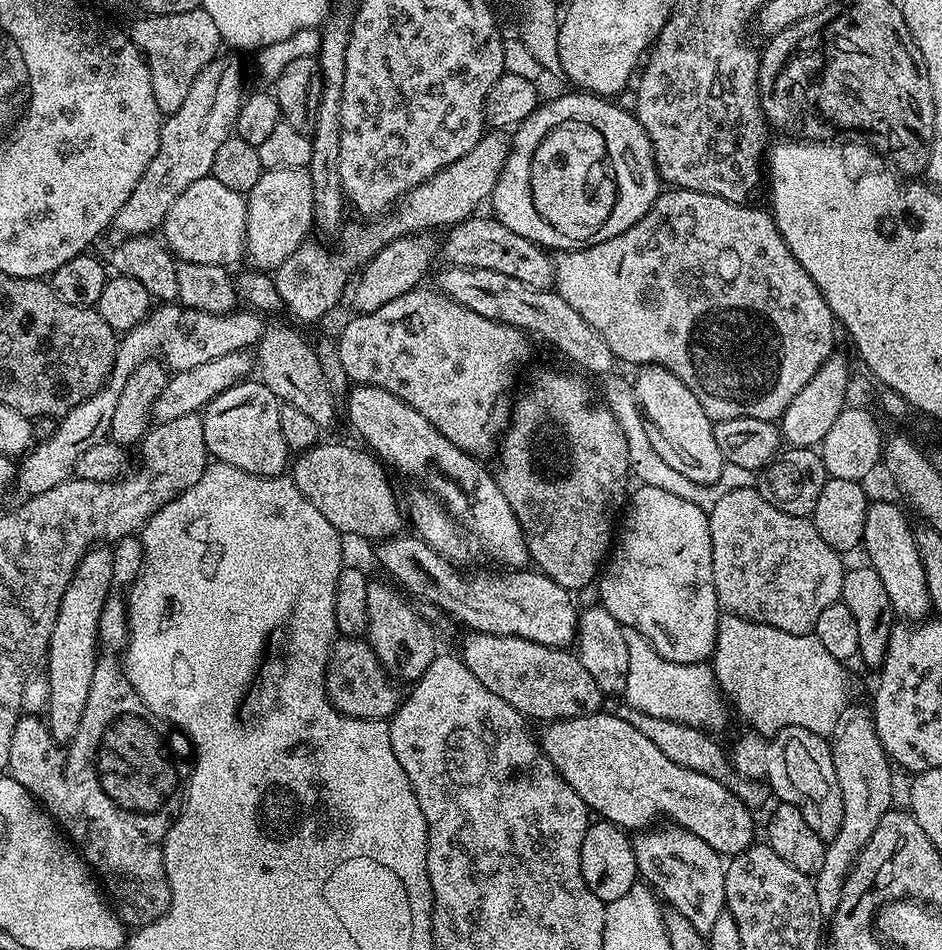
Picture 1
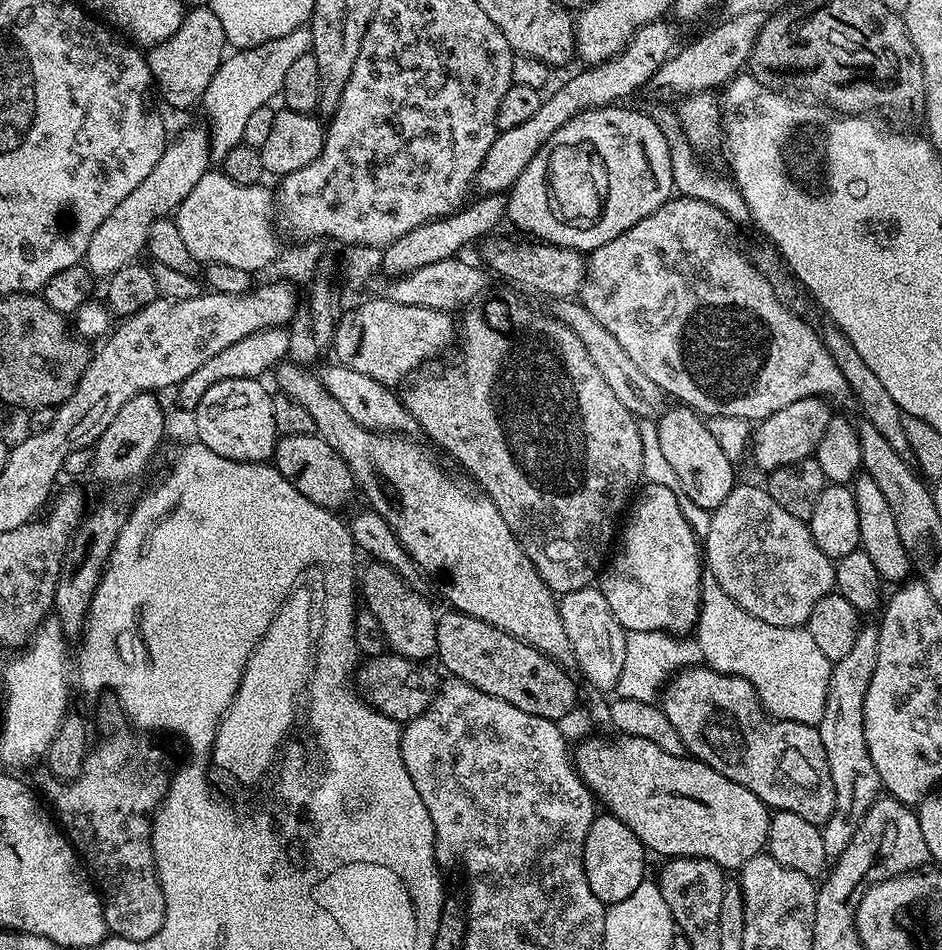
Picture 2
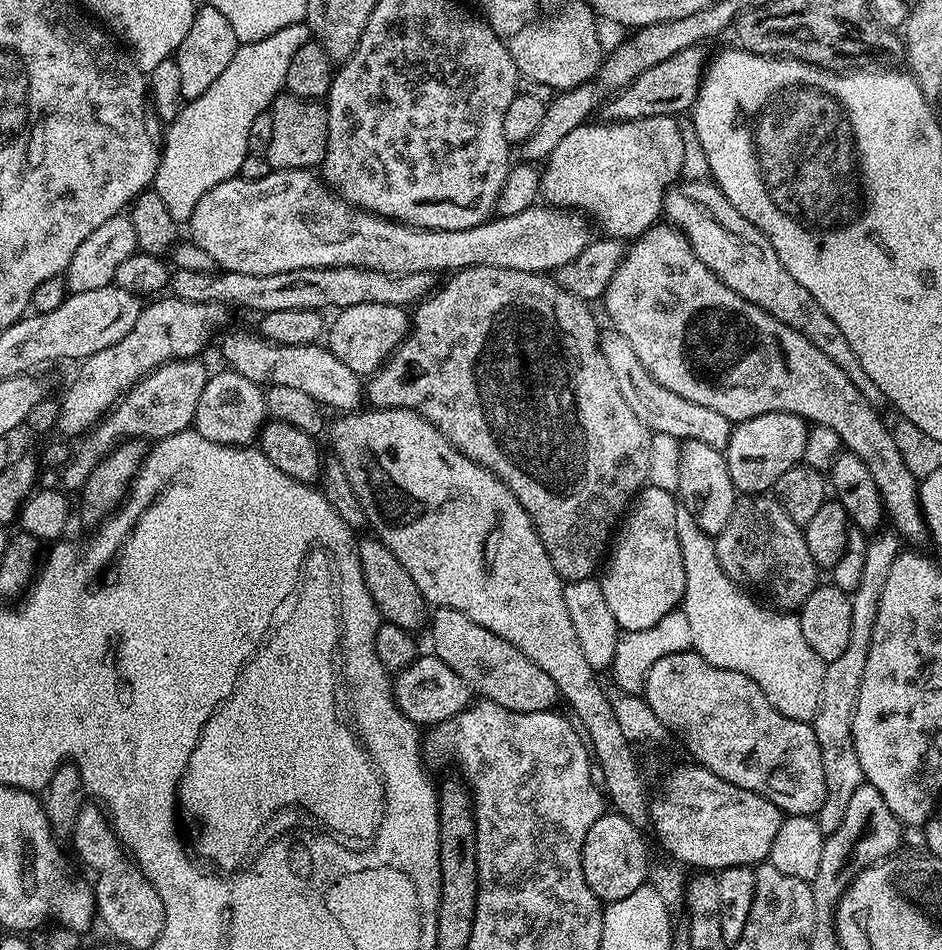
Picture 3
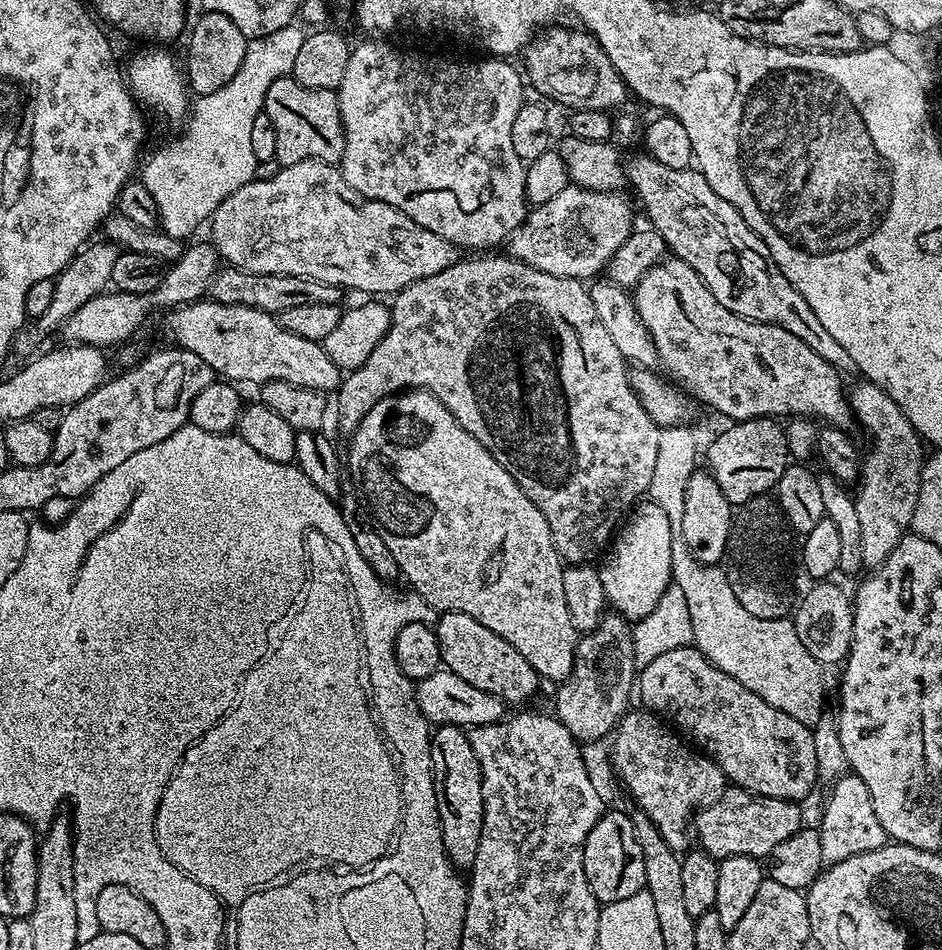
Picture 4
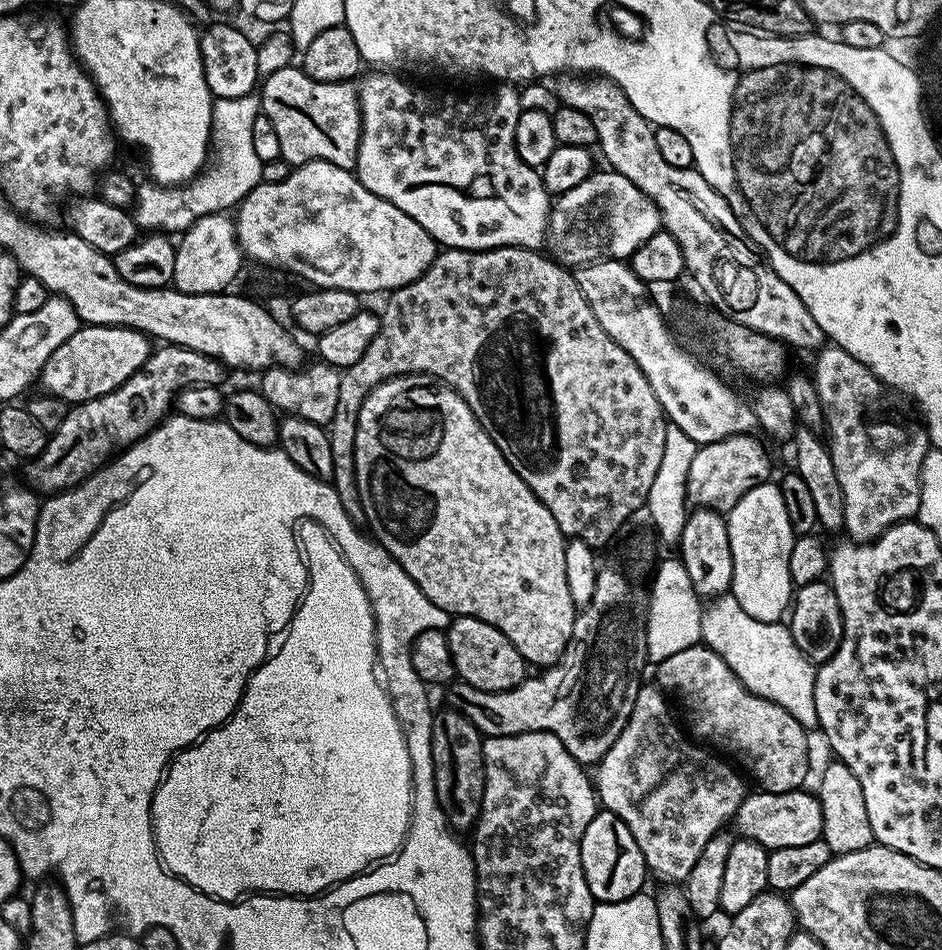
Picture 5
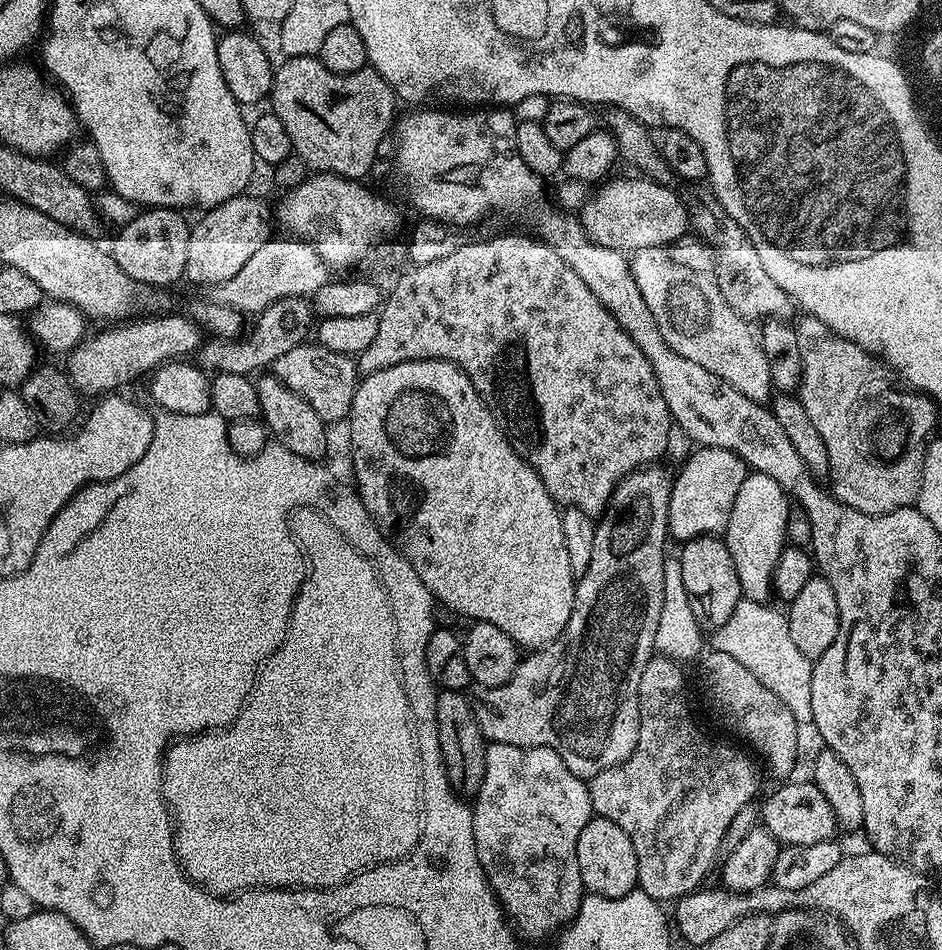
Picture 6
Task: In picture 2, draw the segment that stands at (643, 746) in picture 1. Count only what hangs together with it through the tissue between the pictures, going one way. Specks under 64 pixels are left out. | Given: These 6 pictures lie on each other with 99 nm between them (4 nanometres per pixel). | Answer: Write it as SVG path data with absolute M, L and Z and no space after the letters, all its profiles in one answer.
M613 735L613 740L603 740L600 736L592 736L574 748L576 773L582 778L593 797L601 805L604 804L609 813L620 819L640 839L649 853L657 852L660 858L689 856L699 860L709 860L725 870L739 870L750 858L761 855L768 842L768 821L770 809L768 805L746 786L738 786L738 782L730 782L718 770L706 766L701 760L689 758L681 754L675 756L656 746L646 738Z

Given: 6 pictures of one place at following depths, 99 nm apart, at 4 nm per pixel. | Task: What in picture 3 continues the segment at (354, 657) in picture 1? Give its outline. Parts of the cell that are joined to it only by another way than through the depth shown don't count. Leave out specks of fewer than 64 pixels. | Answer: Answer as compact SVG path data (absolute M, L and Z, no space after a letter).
M417 655L414 663L406 666L401 672L395 673L392 681L392 693L396 699L396 705L402 710L402 714L406 714L406 718L410 718L410 722L418 726L435 726L444 720L449 720L474 700L474 693L466 681L458 678L458 674L454 674L454 670L450 670L450 666L446 666L446 662L439 660L436 655L427 655Z

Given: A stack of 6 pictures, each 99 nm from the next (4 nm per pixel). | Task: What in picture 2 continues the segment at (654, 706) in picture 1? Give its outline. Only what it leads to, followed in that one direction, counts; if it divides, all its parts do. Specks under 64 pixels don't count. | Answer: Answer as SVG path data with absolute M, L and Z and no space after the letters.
M645 628L629 631L626 663L622 666L622 678L618 678L616 683L615 695L622 699L653 703L673 674L682 668L699 665L703 659L704 655L695 638L681 638L671 632L655 632Z

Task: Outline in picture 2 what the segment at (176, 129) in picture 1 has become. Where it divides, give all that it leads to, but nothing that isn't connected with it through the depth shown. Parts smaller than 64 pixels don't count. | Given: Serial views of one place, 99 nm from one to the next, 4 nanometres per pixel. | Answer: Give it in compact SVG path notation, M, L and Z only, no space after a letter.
M207 127L184 128L176 137L167 141L162 158L158 158L158 166L127 198L122 198L114 211L108 215L106 222L94 230L94 238L90 238L90 246L86 246L83 263L96 278L112 276L122 266L133 263L139 252L143 253L148 246L150 226L154 222L171 217L176 208L198 186L198 178L202 178L210 170L213 163L212 141Z

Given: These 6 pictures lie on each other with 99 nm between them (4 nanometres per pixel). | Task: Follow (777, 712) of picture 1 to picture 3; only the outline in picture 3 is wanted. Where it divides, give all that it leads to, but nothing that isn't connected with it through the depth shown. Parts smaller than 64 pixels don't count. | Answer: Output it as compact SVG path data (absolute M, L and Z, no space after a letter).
M677 511L676 529L682 546L682 570L686 570L686 590L682 610L690 622L692 648L707 664L726 670L738 670L738 674L746 674L746 678L758 682L758 690L762 690L762 694L766 694L768 701L779 712L786 714L786 718L809 722L815 720L822 694L826 661L818 658L818 654L814 654L814 650L806 646L806 638L802 634L799 619L795 615L783 614L771 607L759 608L747 596L749 593L724 573L718 562L715 543L706 542L703 530L696 525L689 512Z

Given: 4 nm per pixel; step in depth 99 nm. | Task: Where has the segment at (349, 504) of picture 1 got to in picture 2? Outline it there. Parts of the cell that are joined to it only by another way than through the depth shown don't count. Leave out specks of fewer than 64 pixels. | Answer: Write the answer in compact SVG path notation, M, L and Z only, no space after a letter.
M294 434L280 436L276 442L274 466L310 502L323 508L341 510L357 495L356 479L346 462L318 435Z

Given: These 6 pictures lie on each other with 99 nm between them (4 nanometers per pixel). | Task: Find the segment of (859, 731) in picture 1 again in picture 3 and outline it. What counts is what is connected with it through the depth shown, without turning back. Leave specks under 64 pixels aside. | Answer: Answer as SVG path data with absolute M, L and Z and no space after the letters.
M877 531L868 540L862 579L850 593L850 643L839 658L827 661L816 719L811 721L818 746L822 750L822 770L826 774L826 802L822 802L814 817L824 836L834 834L834 830L842 826L842 818L846 818L846 809L850 806L850 797L860 784L865 783L862 766L858 766L858 754L854 750L854 710L858 702L858 690L862 686L862 674L866 674L866 654L870 654L870 638L874 630L874 618L878 618L878 602L882 602L886 578L890 578L890 570L902 551L902 541L895 531L884 531Z

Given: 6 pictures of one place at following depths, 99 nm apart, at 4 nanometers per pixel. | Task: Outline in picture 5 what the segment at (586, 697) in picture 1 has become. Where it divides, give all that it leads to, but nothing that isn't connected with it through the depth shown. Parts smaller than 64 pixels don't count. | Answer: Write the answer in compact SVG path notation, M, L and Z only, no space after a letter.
M457 616L449 623L446 631L456 674L463 683L478 690L501 692L518 686L526 679L526 661L522 654L518 654L514 642L510 642L510 638L502 634L502 630L490 626L490 622L482 622L469 616Z

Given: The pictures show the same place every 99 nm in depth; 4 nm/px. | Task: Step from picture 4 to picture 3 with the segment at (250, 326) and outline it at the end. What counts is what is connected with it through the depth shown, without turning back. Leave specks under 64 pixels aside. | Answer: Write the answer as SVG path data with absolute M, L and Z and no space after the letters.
M252 332L223 333L224 341L220 344L220 352L224 355L224 364L233 372L237 372L250 382L261 386L290 386L310 394L325 409L344 408L345 413L352 414L366 396L366 388L362 378L350 366L338 362L335 354L323 343L307 344L306 346L282 346L271 344L263 336Z

